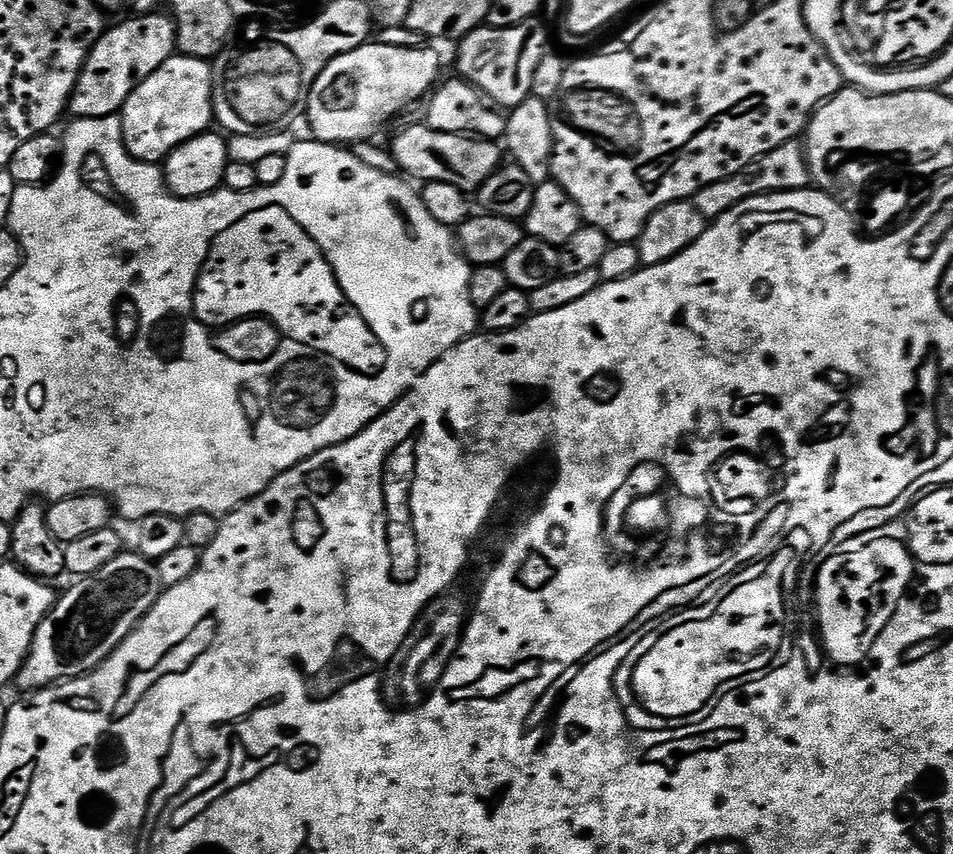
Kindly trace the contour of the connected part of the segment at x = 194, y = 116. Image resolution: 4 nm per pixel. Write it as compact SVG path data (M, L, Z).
M173 54L169 60L162 62L146 82L142 82L126 98L123 108L118 115L124 131L124 145L133 158L145 160L148 164L160 164L179 144L185 144L187 140L193 140L209 131L214 124L212 111L212 94L214 91L214 68L209 61L199 60L193 56Z

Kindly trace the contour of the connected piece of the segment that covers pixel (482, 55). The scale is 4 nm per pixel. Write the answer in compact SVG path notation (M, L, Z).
M540 18L528 20L513 28L475 28L459 41L459 75L484 93L493 105L504 110L517 108L532 95L534 70L538 70L538 62L542 62L549 47L548 28L542 21Z

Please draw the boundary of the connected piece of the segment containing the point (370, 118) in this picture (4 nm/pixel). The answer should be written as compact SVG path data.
M369 42L356 47L332 59L315 80L306 113L311 135L324 143L369 141L388 120L414 100L426 96L441 79L439 76L440 56L432 46L395 47Z

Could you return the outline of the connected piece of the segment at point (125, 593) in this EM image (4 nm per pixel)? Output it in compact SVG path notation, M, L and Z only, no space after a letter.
M135 550L121 551L120 556L114 558L114 562L106 562L102 570L89 576L81 576L73 584L76 585L65 596L63 593L57 599L34 634L28 656L14 681L15 687L24 688L20 690L25 693L34 692L37 688L48 688L62 680L73 680L75 676L92 672L140 625L140 619L155 606L162 591L155 563Z

